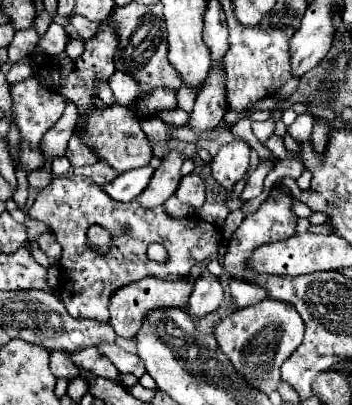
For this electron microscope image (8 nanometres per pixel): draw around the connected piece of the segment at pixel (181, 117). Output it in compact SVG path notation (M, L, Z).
M173 109L173 111L163 111L163 113L159 113L159 119L163 119L163 121L169 123L169 125L183 127L183 125L187 125L189 115L187 115L183 109Z

